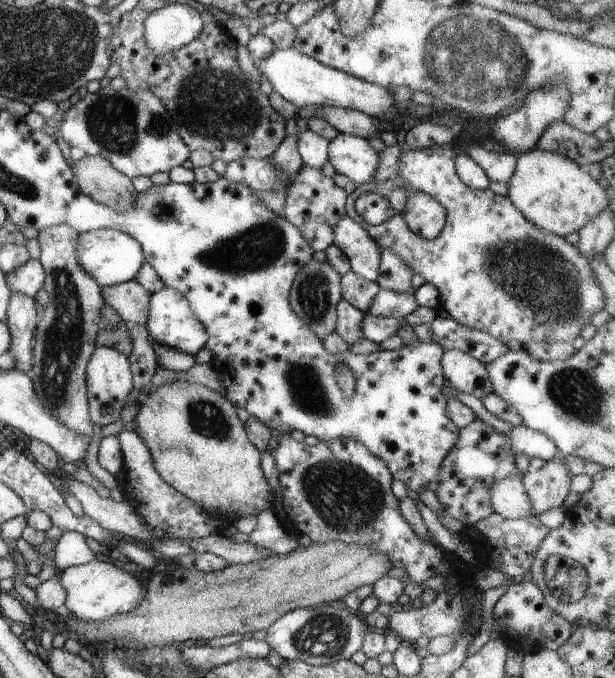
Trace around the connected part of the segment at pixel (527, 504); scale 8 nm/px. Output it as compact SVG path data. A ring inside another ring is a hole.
M521 476L498 479L492 486L490 502L494 513L507 519L523 519L534 516L532 500L527 494Z

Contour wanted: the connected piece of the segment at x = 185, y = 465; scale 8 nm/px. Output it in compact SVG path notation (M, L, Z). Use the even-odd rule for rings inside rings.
M186 381L161 384L140 401L140 408L132 422L137 424L134 432L148 446L149 456L160 478L196 502L202 510L210 514L226 514L232 522L246 516L258 516L262 510L272 507L275 496L260 467L262 452L248 440L244 422L238 417L235 406L218 392Z

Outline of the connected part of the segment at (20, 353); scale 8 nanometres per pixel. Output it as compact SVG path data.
M18 292L11 294L5 322L12 334L8 354L14 356L16 369L27 375L33 365L34 333L40 319L36 312L35 298Z

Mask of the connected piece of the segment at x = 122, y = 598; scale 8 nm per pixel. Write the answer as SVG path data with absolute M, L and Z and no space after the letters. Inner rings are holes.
M100 556L92 562L65 568L59 578L60 584L66 590L66 602L62 609L64 613L76 616L78 620L102 622L112 615L130 612L144 600L146 594L141 578L134 573L125 572Z

